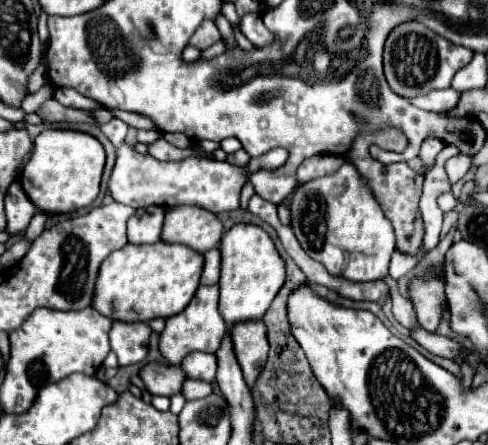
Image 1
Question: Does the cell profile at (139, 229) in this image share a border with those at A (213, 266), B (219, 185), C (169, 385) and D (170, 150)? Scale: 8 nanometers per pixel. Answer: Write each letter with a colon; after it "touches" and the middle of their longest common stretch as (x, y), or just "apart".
A: apart
B: touches (151, 206)
C: apart
D: apart

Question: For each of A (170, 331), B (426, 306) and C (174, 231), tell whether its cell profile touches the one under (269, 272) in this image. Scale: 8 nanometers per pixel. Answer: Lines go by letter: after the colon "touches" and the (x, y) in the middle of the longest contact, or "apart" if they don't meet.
A: touches (218, 307)
B: apart
C: touches (221, 238)

